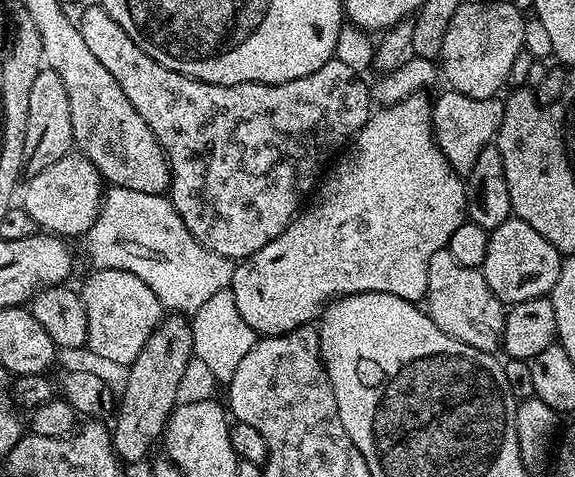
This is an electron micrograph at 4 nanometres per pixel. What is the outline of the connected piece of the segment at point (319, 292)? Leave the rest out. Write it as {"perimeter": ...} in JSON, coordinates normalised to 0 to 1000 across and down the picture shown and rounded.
{"perimeter":[[[720,195],[687,218],[650,231],[631,262],[631,270],[605,302],[603,314],[577,344],[577,350],[570,365],[557,377],[555,390],[543,411],[544,428],[541,428],[541,417],[529,440],[510,453],[499,480],[492,480],[492,488],[485,488],[485,497],[478,497],[478,505],[464,505],[464,514],[457,514],[457,522],[450,522],[431,543],[417,545],[405,562],[402,608],[409,623],[409,648],[416,648],[423,673],[430,673],[430,681],[437,681],[437,690],[447,696],[449,704],[490,702],[501,694],[511,694],[517,686],[532,683],[539,675],[537,660],[557,662],[570,637],[591,627],[597,618],[680,614],[687,623],[701,623],[710,635],[737,629],[743,614],[743,564],[750,556],[750,539],[757,539],[757,530],[776,524],[784,505],[784,488],[791,488],[791,480],[798,480],[798,472],[805,472],[812,463],[809,375],[788,361],[777,329],[770,329],[770,321],[757,296],[750,208],[748,201],[739,201],[739,195]]]}

